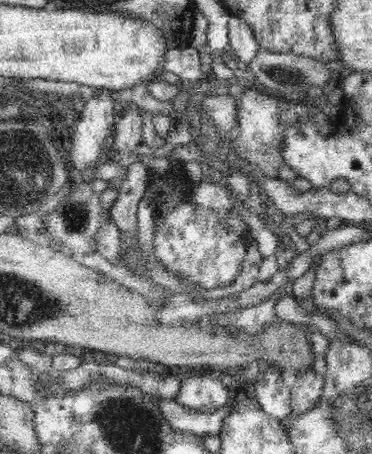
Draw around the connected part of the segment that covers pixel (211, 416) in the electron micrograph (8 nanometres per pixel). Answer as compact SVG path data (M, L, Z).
M156 398L159 408L176 430L190 431L204 436L205 434L220 435L224 422L235 411L238 401L228 401L216 410L192 409L178 403L176 399Z

